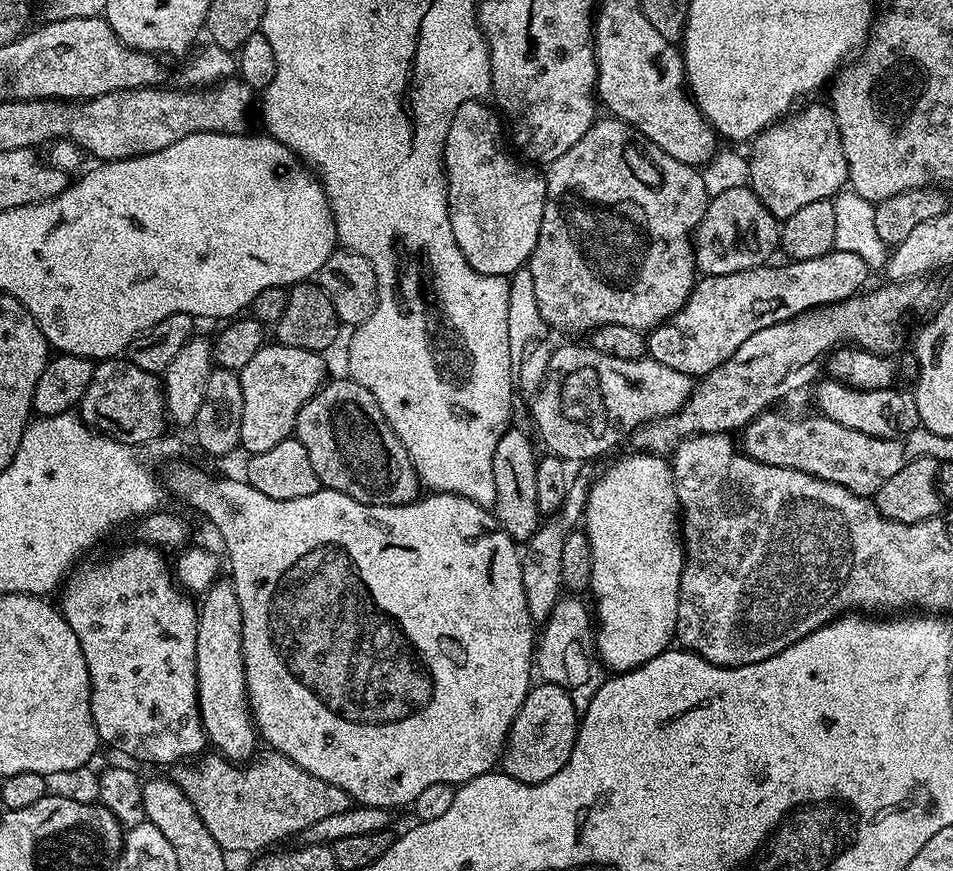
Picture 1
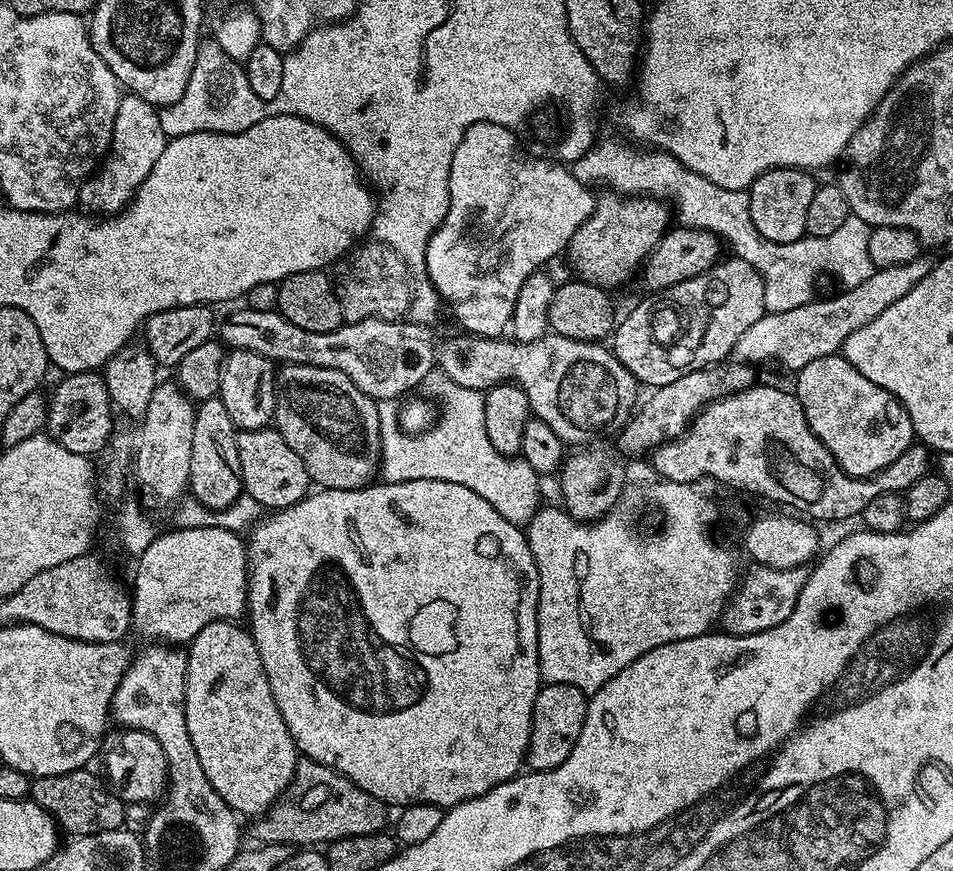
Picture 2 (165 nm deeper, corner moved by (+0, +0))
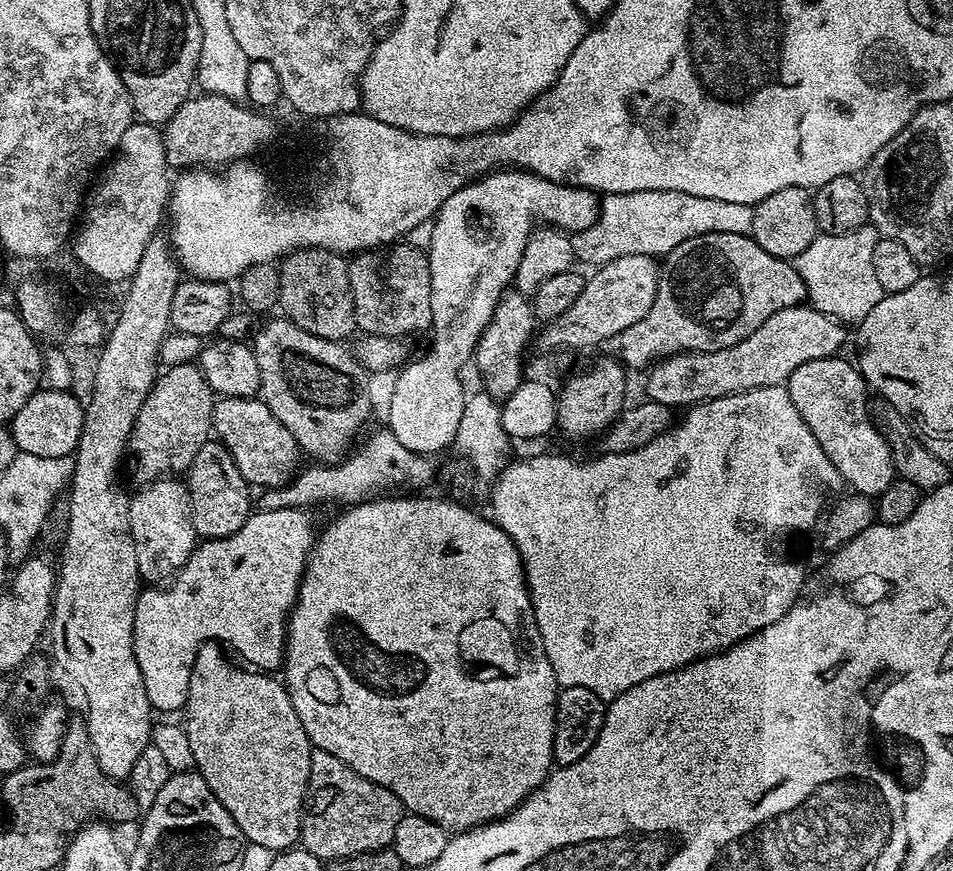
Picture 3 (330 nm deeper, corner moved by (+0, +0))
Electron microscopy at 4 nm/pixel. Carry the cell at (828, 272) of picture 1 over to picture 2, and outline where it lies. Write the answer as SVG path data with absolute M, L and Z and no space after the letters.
M721 259L710 270L665 288L652 299L656 301L642 301L637 308L629 310L625 320L623 317L617 323L610 337L610 350L641 385L649 384L649 389L655 390L686 374L701 372L704 368L727 361L736 351L738 338L742 338L742 334L746 334L746 330L750 330L750 326L764 316L763 278L758 270L754 270L754 266L750 266L750 262L731 259Z

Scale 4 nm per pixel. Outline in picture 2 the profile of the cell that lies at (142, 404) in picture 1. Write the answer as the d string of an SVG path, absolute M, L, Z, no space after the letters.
M95 371L69 373L62 379L64 380L49 395L47 435L66 447L66 450L74 450L74 454L95 457L95 452L100 454L105 451L109 443L108 435L114 426L114 412L104 377Z

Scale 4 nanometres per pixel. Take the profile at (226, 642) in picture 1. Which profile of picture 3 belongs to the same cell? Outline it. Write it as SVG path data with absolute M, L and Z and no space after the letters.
M219 643L203 644L198 658L194 658L186 705L192 763L206 786L210 786L214 798L218 798L230 818L238 822L238 830L242 830L247 843L266 846L271 852L283 852L300 839L313 746L306 730L302 730L302 722L283 683L275 675L249 670L239 663L231 664L223 651Z

